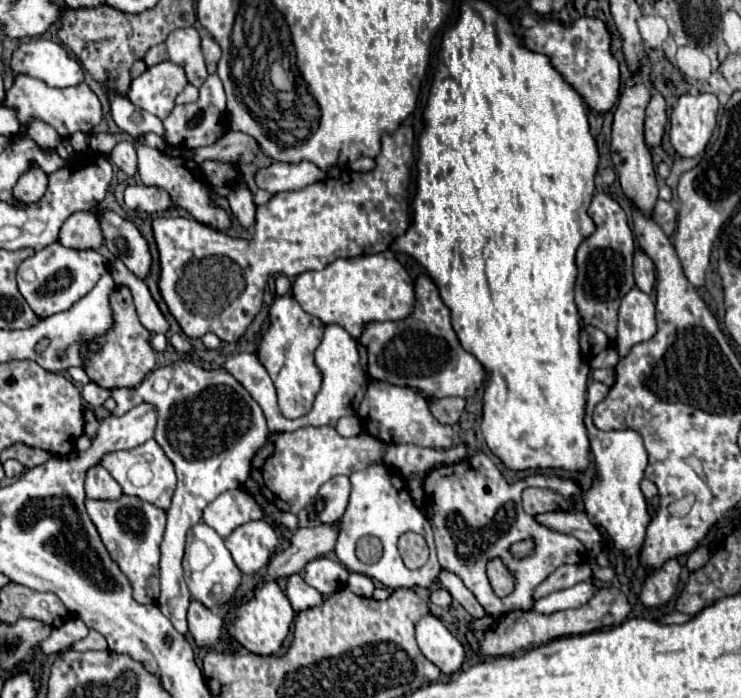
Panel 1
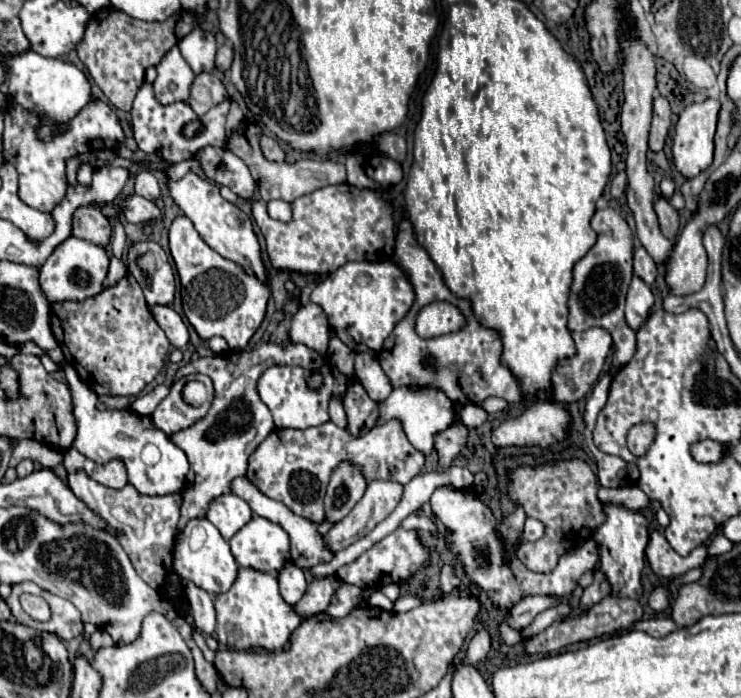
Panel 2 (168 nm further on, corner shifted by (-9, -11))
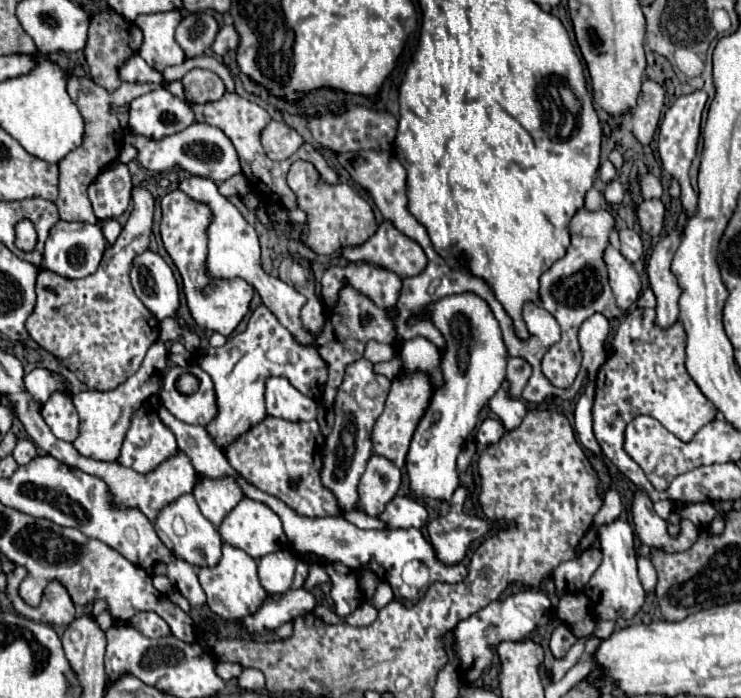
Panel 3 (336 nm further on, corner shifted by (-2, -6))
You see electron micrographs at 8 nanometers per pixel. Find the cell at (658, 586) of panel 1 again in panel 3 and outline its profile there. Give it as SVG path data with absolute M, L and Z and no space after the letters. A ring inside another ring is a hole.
M642 492L634 496L632 518L640 542L650 550L662 550L666 554L688 550L698 540L700 534L700 530L690 520L682 520L682 530L678 538L670 538L666 532L666 522L654 512L650 498Z

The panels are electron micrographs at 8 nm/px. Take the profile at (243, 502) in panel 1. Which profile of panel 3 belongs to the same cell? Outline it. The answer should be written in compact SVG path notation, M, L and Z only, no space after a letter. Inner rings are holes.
M200 478L192 490L200 512L218 528L226 514L242 500L242 490L234 482L234 478L222 478L222 480L208 480Z

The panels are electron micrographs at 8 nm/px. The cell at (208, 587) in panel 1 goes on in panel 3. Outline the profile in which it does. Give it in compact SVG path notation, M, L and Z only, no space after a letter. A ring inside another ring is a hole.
M184 494L182 498L178 498L178 502L166 506L166 510L162 510L162 514L158 516L154 528L156 528L158 538L164 542L164 546L170 552L174 552L176 558L180 558L180 560L184 560L184 562L188 562L188 564L192 564L196 568L214 568L220 562L220 558L222 558L222 540L220 540L220 534L202 516L202 512L200 512L200 508L198 508L198 504L196 504L196 500L194 500L192 494ZM176 518L182 518L182 522L184 522L184 530L186 530L184 536L178 536L174 532Z

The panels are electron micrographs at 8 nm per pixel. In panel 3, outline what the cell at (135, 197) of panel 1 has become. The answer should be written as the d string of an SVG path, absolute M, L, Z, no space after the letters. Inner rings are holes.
M126 164L102 172L90 186L88 196L98 220L112 220L124 214L132 202L132 180Z

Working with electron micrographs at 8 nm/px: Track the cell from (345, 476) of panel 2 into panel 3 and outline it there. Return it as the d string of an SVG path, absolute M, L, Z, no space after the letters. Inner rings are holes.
M360 358L358 362L346 366L346 376L342 386L338 388L336 402L334 402L334 412L336 412L336 422L332 432L326 436L326 448L324 448L324 462L322 462L322 484L334 494L338 506L342 512L350 512L358 500L358 482L360 476L364 474L366 462L372 456L372 446L370 446L370 430L382 414L384 400L390 392L390 380L374 374L372 362L366 358Z

